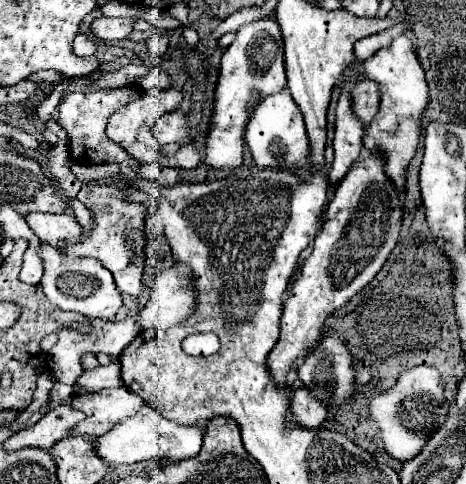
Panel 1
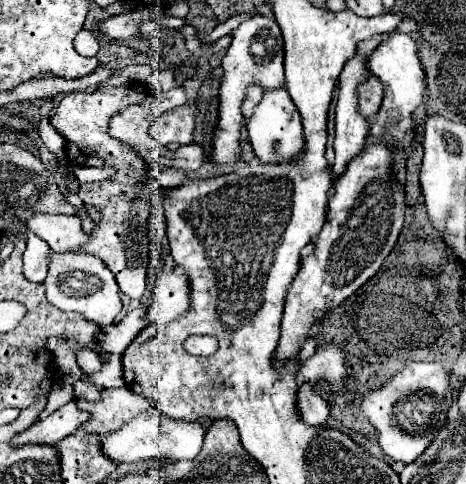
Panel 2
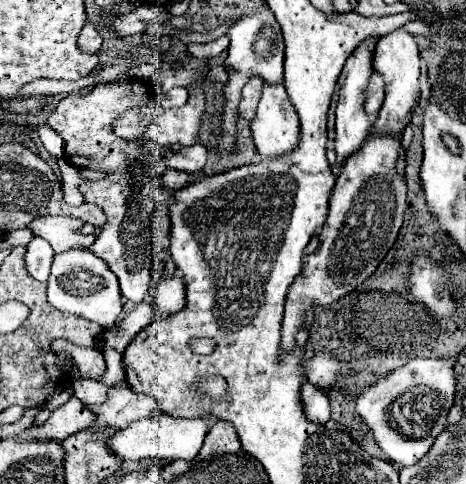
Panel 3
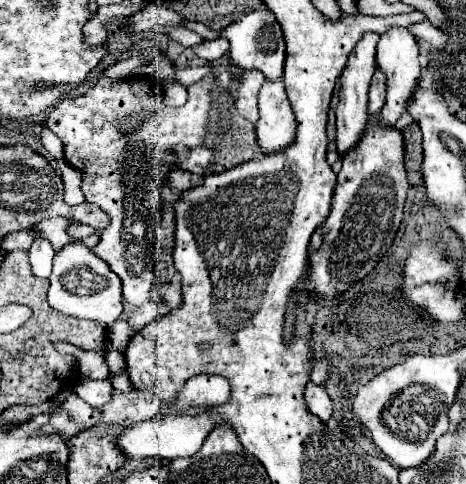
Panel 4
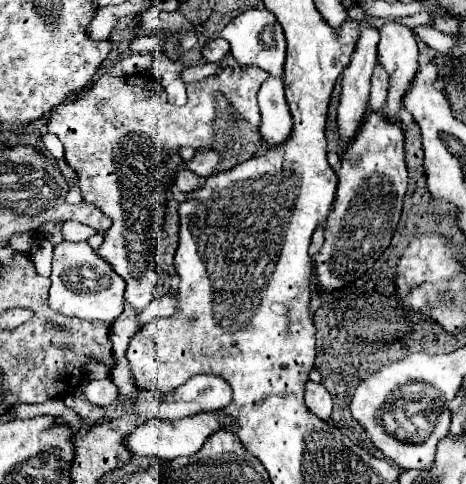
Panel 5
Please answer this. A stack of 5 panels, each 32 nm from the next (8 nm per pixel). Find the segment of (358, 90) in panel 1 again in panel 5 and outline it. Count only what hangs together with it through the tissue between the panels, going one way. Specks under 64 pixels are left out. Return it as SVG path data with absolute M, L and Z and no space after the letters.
M376 64L374 74L372 74L372 88L370 88L370 106L372 112L382 110L386 104L386 94L388 94L388 74L380 64Z

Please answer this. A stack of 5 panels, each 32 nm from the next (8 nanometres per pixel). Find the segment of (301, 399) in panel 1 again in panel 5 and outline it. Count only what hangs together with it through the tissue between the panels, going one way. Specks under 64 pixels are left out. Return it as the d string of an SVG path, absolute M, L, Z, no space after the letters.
M306 382L306 406L312 414L316 414L320 420L328 420L332 414L332 396L324 388L324 384L316 382Z

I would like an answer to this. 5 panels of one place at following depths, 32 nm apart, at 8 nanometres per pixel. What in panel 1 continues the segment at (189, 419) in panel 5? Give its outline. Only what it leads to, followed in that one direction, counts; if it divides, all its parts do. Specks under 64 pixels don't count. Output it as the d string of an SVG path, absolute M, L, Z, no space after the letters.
M150 406L140 408L134 416L128 420L122 420L120 424L114 424L106 434L94 440L94 452L108 462L110 466L118 464L136 464L142 460L182 460L196 456L196 452L202 446L202 432L194 426L180 426L156 412Z

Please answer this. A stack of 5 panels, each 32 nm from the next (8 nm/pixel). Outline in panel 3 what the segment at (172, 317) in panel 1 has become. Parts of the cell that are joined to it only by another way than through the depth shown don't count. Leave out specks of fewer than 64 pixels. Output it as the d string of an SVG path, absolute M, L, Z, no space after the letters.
M176 276L160 278L152 302L152 320L164 322L184 308L184 284L176 284Z

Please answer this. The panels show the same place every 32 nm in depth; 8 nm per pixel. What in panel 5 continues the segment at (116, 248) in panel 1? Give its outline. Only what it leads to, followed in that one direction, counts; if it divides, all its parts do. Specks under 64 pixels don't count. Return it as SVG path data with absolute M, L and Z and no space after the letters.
M222 66L222 74L214 74L204 78L200 84L200 90L192 92L188 96L188 104L182 108L170 106L166 102L162 84L152 74L134 74L134 76L122 76L114 78L110 74L102 74L92 88L88 88L82 96L76 100L66 100L66 104L60 104L56 110L50 112L48 118L48 132L56 134L60 142L64 144L64 158L68 166L80 176L80 190L84 194L84 200L90 204L96 204L104 214L112 218L112 226L104 232L104 242L96 250L118 276L126 282L126 292L130 302L136 310L142 310L146 304L154 300L154 292L158 286L158 274L156 274L156 252L160 242L160 222L166 208L166 196L164 190L172 188L174 172L182 168L182 158L178 154L180 146L192 146L192 148L210 148L214 138L214 120L216 120L216 92L222 92L232 106L240 112L244 120L250 124L260 124L260 112L256 104L256 94L260 90L260 84L268 78L268 74L260 68L244 68L244 66Z

